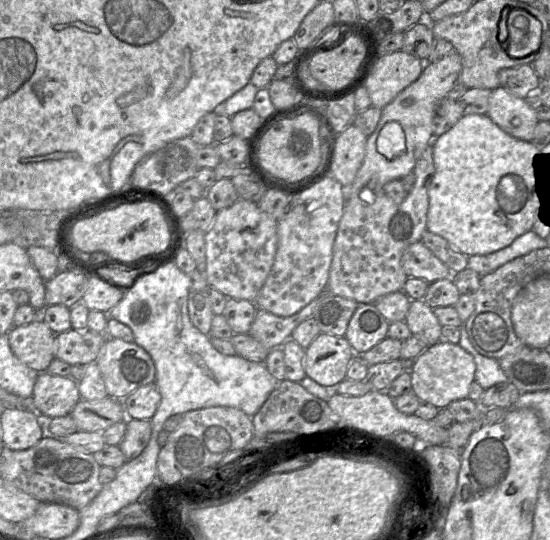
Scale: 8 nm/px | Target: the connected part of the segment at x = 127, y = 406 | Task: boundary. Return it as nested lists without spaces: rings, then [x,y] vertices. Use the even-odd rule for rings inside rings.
[[[153,382],[139,387],[121,401],[127,418],[150,421],[160,402],[160,393]]]

